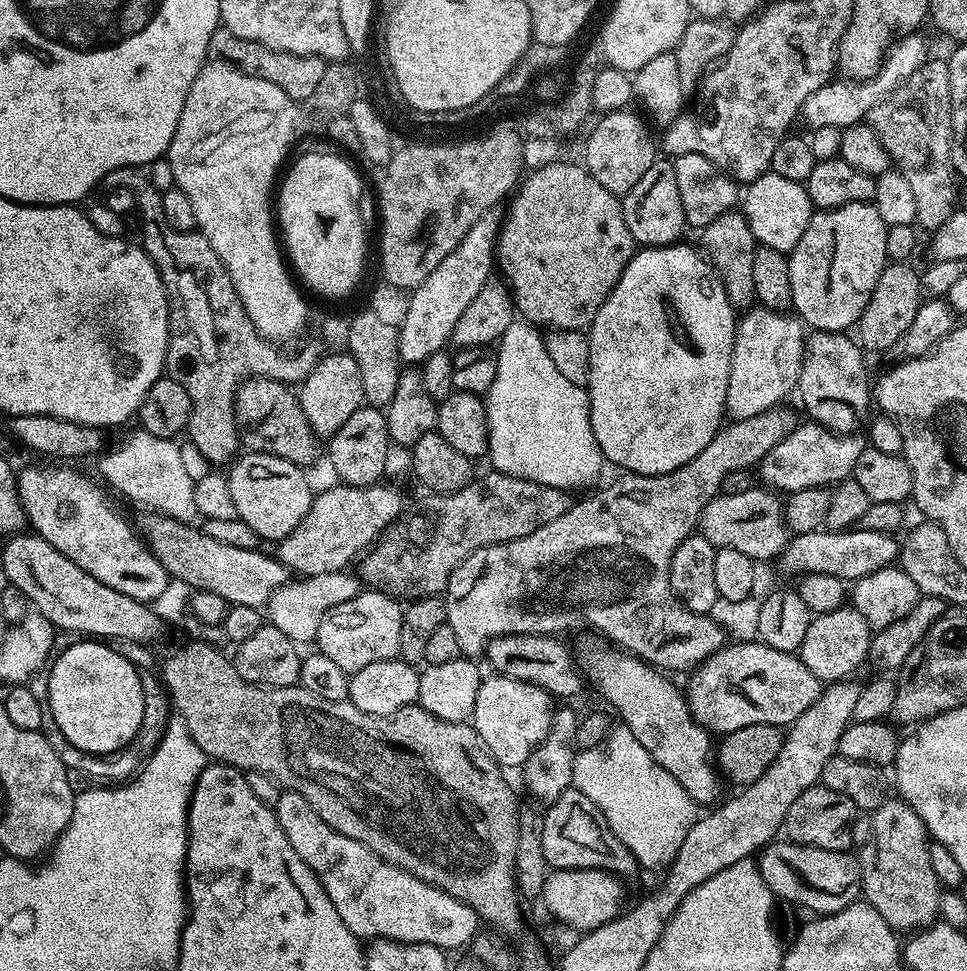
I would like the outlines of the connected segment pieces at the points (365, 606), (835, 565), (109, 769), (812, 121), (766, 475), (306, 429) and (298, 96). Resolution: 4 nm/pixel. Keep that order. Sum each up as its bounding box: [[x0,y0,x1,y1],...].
[[315,590,402,674],[778,526,900,582],[64,668,174,782],[803,34,930,130],[758,422,866,494],[234,376,322,466],[210,26,326,102]]

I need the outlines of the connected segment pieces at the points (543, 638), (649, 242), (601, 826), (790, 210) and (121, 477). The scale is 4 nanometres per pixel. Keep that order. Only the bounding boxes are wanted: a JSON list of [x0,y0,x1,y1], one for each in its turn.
[[486,630,582,698],[622,158,686,248],[542,786,638,878],[742,170,814,254],[99,431,198,525]]

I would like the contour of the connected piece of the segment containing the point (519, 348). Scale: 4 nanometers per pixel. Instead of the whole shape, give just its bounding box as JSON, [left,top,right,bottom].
[483,322,606,490]

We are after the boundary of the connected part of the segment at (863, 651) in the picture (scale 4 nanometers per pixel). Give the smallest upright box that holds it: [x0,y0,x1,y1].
[798,606,873,682]

